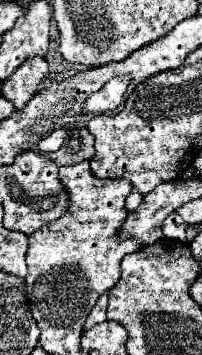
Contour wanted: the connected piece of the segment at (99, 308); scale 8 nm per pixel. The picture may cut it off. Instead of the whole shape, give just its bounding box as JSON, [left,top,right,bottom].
[83,292,107,332]

